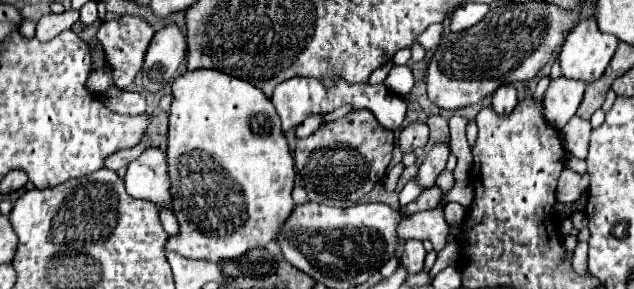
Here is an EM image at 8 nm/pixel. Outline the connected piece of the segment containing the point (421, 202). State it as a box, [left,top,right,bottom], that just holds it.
[402,187,442,213]

